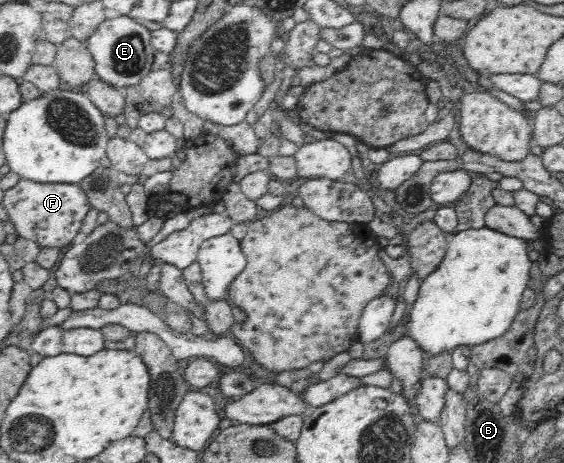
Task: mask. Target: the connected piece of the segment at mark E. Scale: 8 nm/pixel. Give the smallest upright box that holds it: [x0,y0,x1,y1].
[86,16,155,90]

